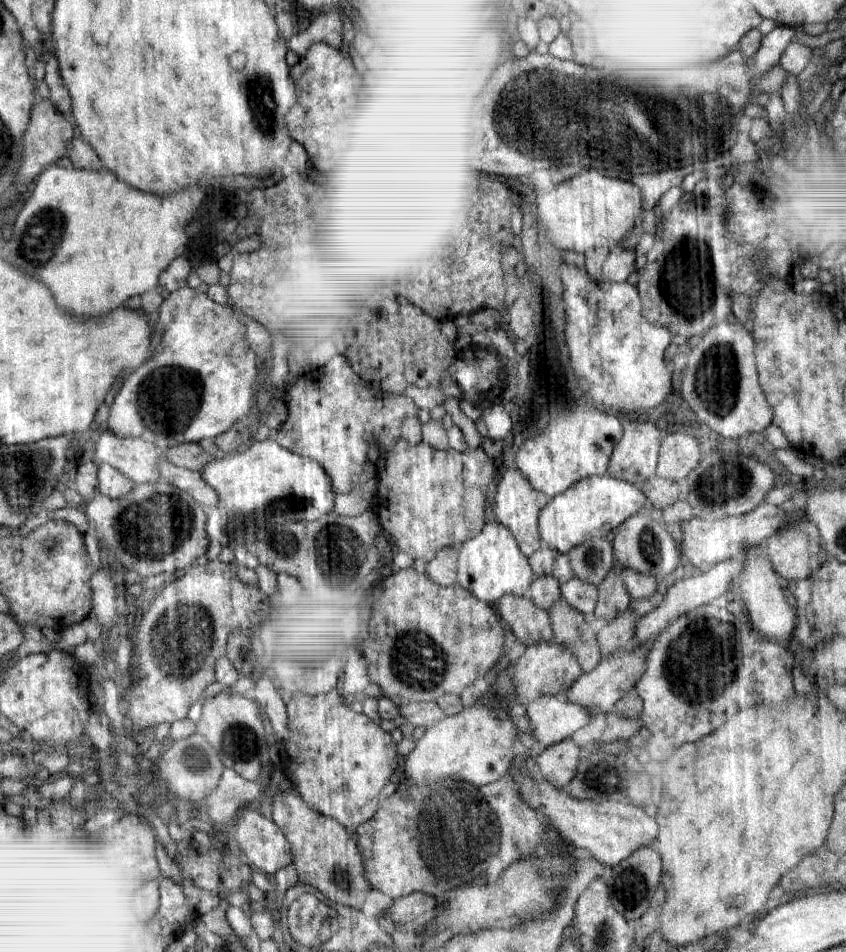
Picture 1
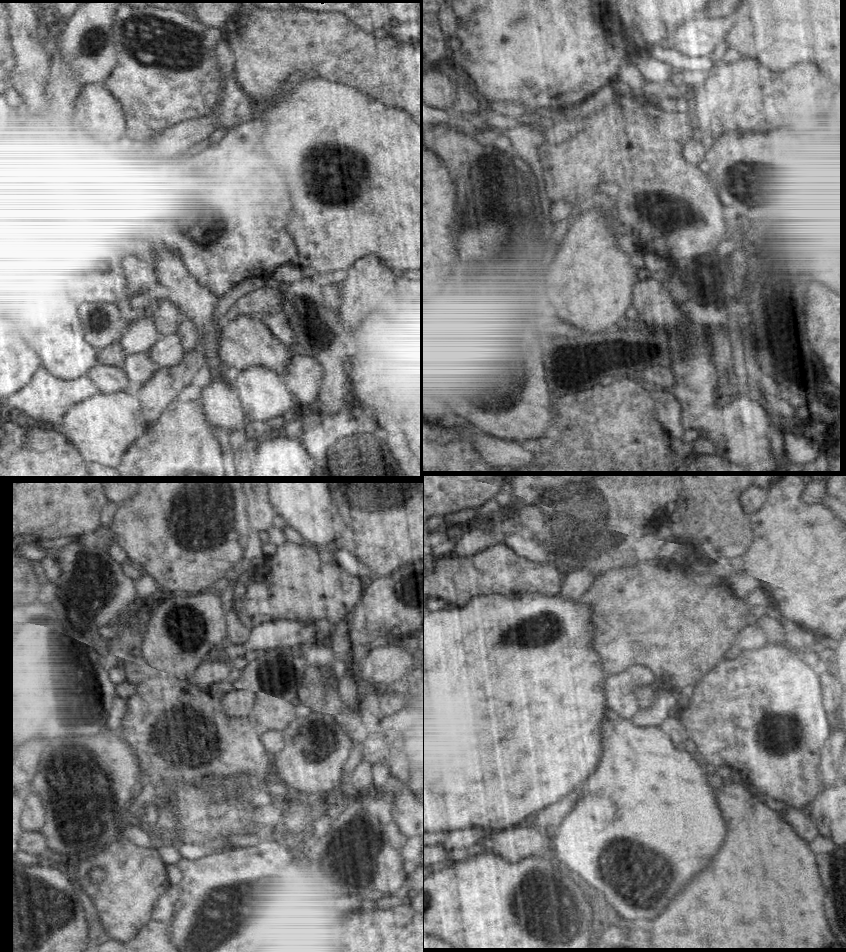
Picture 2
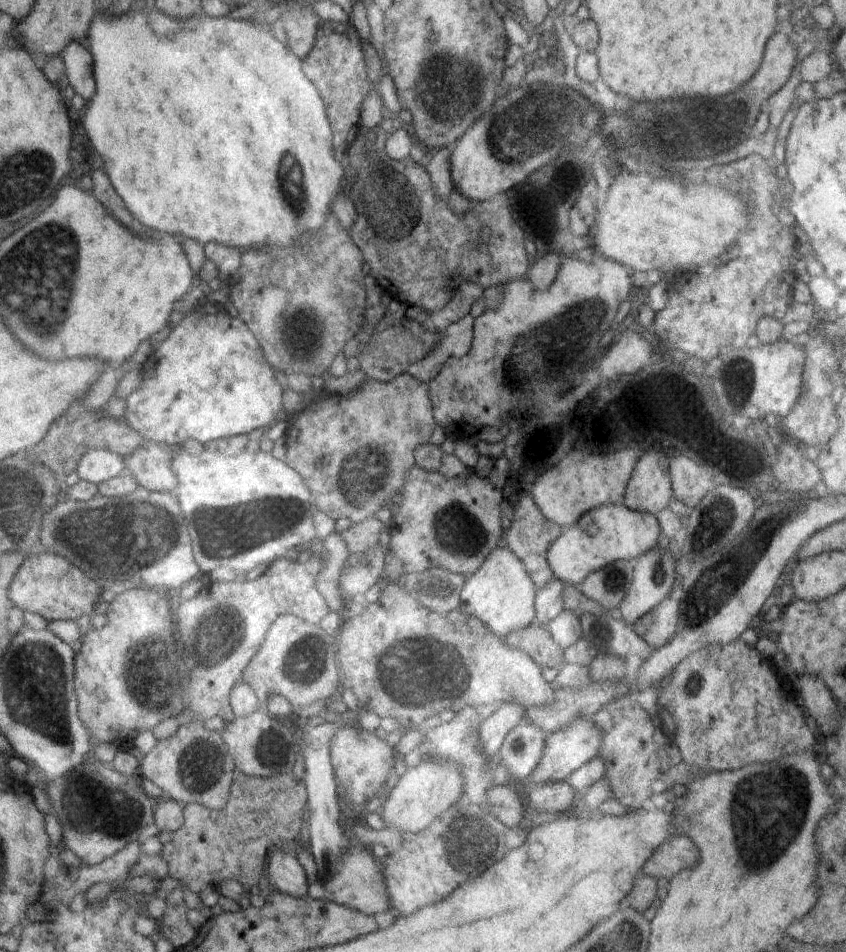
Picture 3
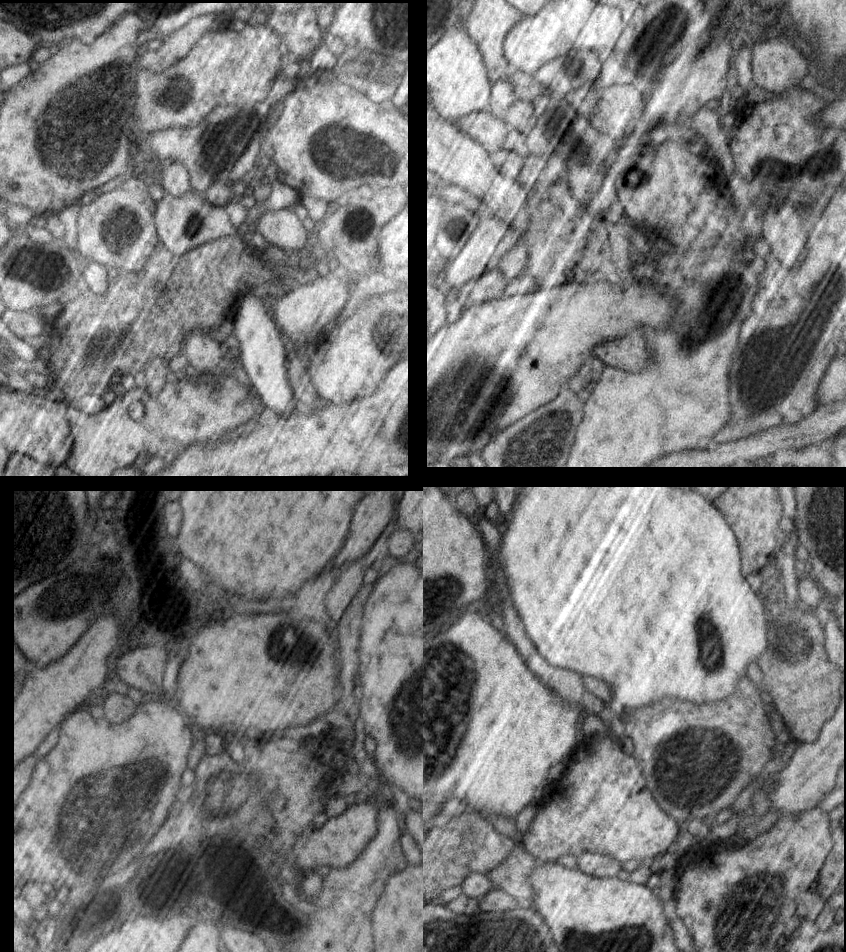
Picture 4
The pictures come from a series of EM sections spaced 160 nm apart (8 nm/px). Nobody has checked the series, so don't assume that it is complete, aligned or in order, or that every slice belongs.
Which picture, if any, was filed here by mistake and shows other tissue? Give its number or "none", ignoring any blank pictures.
none

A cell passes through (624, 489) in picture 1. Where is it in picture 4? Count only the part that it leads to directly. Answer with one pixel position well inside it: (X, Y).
(575, 22)

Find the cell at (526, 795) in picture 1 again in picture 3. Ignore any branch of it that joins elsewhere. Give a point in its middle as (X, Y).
(679, 854)

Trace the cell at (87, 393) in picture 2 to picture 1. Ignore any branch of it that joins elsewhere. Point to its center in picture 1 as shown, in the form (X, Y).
(517, 504)

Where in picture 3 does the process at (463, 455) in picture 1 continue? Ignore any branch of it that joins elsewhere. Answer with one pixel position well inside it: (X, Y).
(443, 522)

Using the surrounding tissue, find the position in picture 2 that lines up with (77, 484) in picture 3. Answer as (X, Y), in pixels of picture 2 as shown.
(31, 853)

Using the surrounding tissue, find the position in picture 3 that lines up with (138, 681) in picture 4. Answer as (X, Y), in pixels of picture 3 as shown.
(574, 231)

